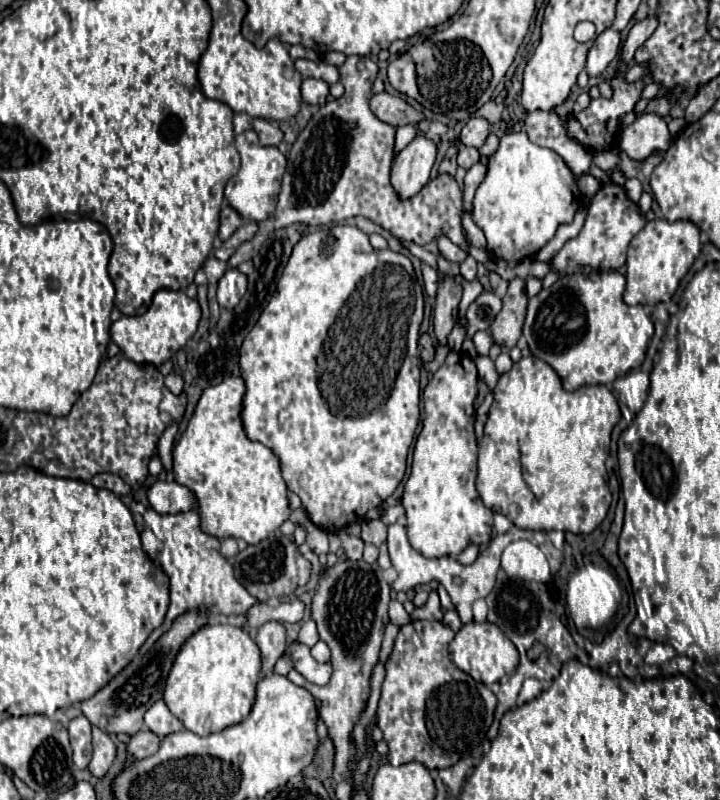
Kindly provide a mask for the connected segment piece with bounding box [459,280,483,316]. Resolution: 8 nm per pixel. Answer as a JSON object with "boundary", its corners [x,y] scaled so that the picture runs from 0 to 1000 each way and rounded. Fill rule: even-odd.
{"boundary":[[[657,350],[657,353],[643,353],[643,373],[640,373],[640,380],[638,380],[638,395],[643,395],[643,388],[649,388],[651,385],[651,380],[665,370],[671,365],[671,360],[668,360],[668,355],[663,353],[663,350]]]}

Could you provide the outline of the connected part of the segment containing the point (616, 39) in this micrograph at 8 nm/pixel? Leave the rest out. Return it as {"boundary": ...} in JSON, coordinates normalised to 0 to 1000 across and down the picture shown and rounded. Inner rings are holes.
{"boundary":[[[843,35],[838,43],[832,43],[824,53],[824,60],[815,68],[815,90],[818,95],[832,95],[838,93],[846,80],[857,73],[857,68],[863,65],[863,40]]]}

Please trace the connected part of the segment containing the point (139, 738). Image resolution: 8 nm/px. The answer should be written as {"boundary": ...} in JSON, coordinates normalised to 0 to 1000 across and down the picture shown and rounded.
{"boundary":[[[193,913],[185,918],[176,928],[176,940],[185,948],[201,948],[221,938],[221,920],[215,920],[210,913]]]}

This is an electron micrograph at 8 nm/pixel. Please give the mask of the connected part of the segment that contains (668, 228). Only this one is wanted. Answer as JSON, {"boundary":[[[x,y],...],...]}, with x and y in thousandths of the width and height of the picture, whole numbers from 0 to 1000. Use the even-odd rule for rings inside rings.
{"boundary":[[[910,273],[899,278],[896,285],[876,300],[871,313],[871,360],[865,368],[868,380],[910,383],[915,378],[929,378],[946,348],[954,343],[963,325],[971,320],[971,313],[971,285],[963,278],[926,278],[924,273]]]}

